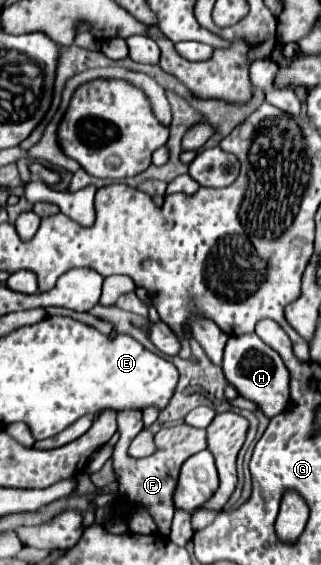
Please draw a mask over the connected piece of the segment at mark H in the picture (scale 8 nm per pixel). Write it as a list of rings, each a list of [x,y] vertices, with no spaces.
[[[256,334],[228,338],[222,370],[226,380],[236,386],[240,396],[254,400],[268,418],[280,414],[290,400],[290,370],[284,366],[284,360],[276,354],[276,350],[266,346],[266,342],[262,342]]]

